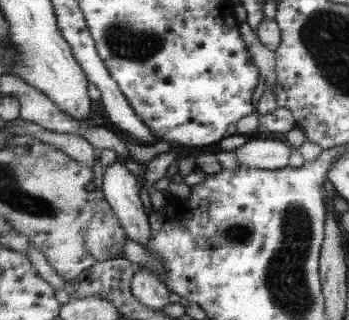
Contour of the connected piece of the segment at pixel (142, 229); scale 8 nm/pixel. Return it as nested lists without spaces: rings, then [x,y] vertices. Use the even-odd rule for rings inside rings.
[[[117,157],[104,171],[103,191],[108,204],[124,225],[128,239],[138,245],[146,245],[149,215],[144,212],[139,199],[138,181],[134,178],[134,173],[126,169],[124,162]]]

